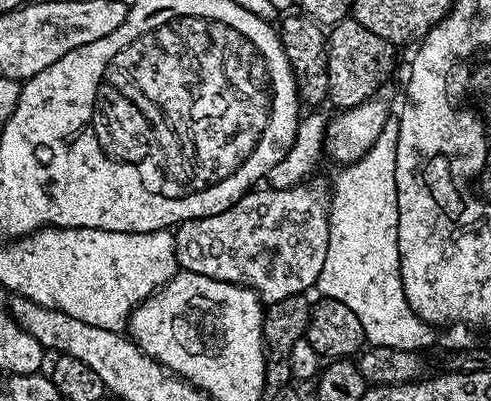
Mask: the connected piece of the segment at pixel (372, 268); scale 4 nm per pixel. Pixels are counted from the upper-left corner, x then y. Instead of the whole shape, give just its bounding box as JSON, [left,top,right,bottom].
[315,130,435,353]

